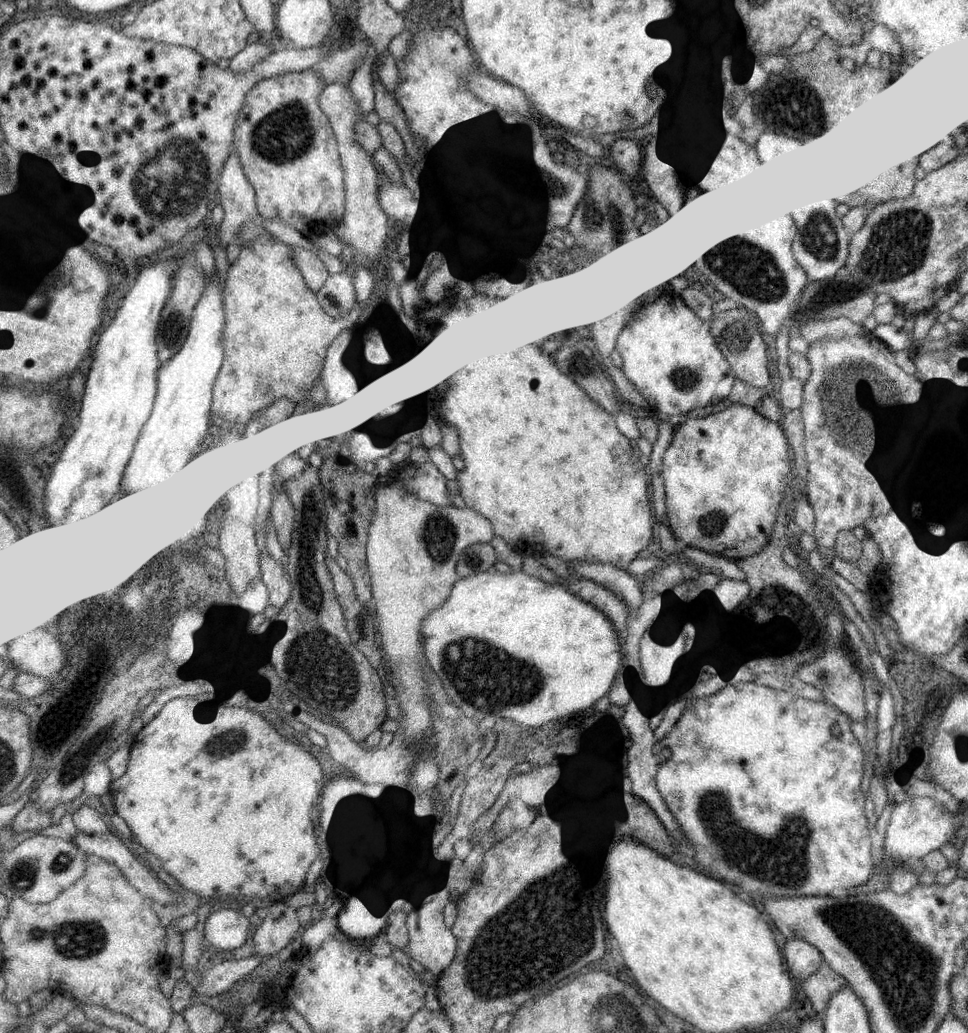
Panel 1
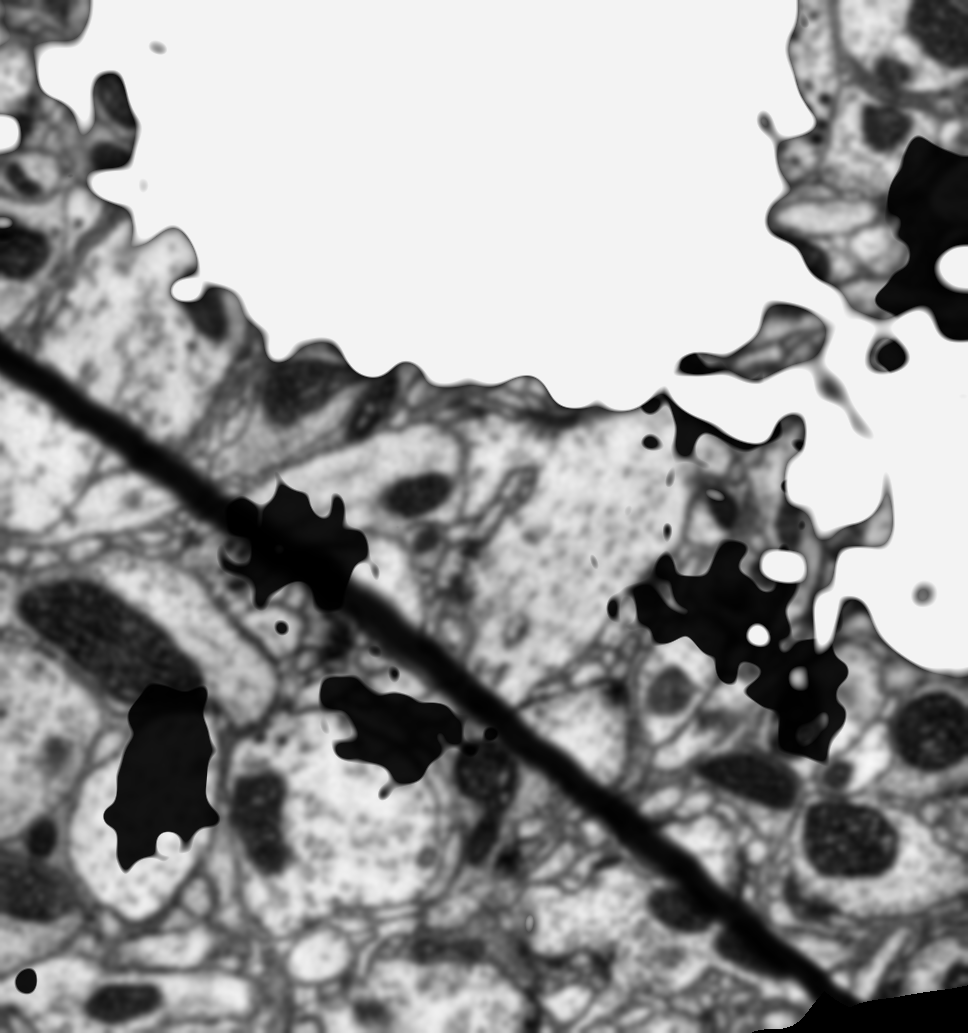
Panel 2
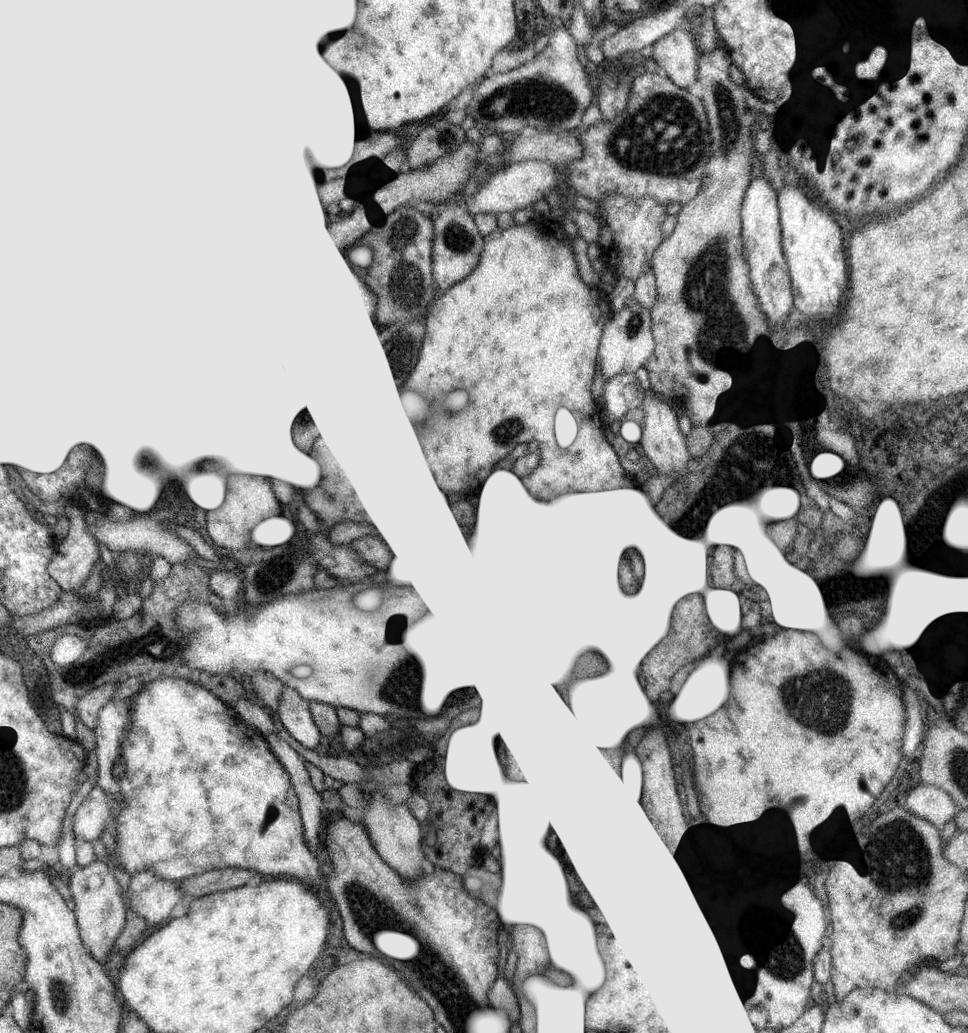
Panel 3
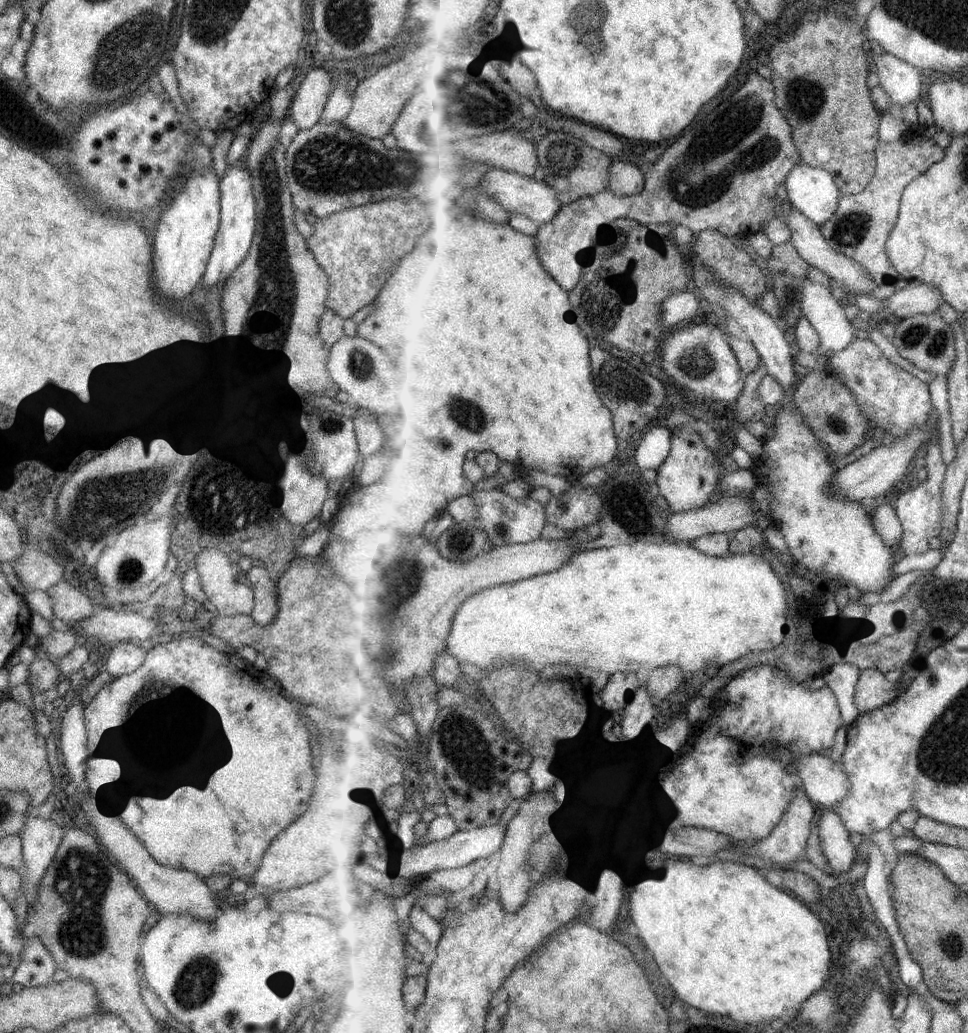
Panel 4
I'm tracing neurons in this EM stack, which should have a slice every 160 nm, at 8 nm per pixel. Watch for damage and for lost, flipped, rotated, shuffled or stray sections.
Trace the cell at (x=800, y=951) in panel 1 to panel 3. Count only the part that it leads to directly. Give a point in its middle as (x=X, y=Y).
(x=152, y=898)

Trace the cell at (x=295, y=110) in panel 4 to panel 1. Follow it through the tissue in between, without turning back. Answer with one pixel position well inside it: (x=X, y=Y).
(x=305, y=16)

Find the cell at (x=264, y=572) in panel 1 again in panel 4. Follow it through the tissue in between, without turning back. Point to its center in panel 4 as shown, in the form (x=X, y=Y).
(x=265, y=584)

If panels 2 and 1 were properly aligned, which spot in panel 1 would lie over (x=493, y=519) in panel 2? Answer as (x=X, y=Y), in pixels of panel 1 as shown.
(x=481, y=502)

